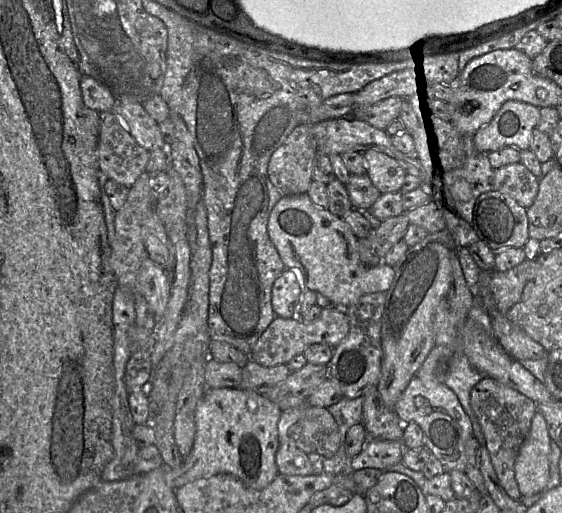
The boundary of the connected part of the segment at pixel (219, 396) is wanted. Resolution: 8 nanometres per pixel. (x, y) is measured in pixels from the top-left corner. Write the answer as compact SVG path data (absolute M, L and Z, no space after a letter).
M239 387L207 389L195 410L196 430L192 450L179 468L165 468L167 485L177 489L201 478L225 473L250 488L265 488L279 474L275 457L279 447L281 412L275 403L253 390Z

